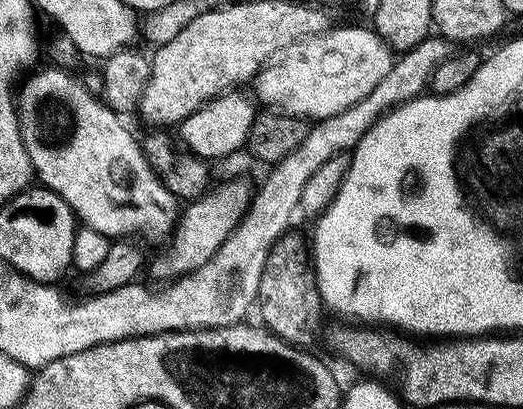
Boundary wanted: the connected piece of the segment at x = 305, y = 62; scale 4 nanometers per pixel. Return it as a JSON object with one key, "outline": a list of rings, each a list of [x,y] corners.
{"outline":[[[343,25],[340,29],[327,29],[312,37],[304,36],[296,45],[283,50],[281,59],[264,65],[253,81],[254,96],[272,110],[312,122],[323,121],[353,107],[353,103],[361,103],[385,79],[392,60],[391,46],[374,28]]]}

